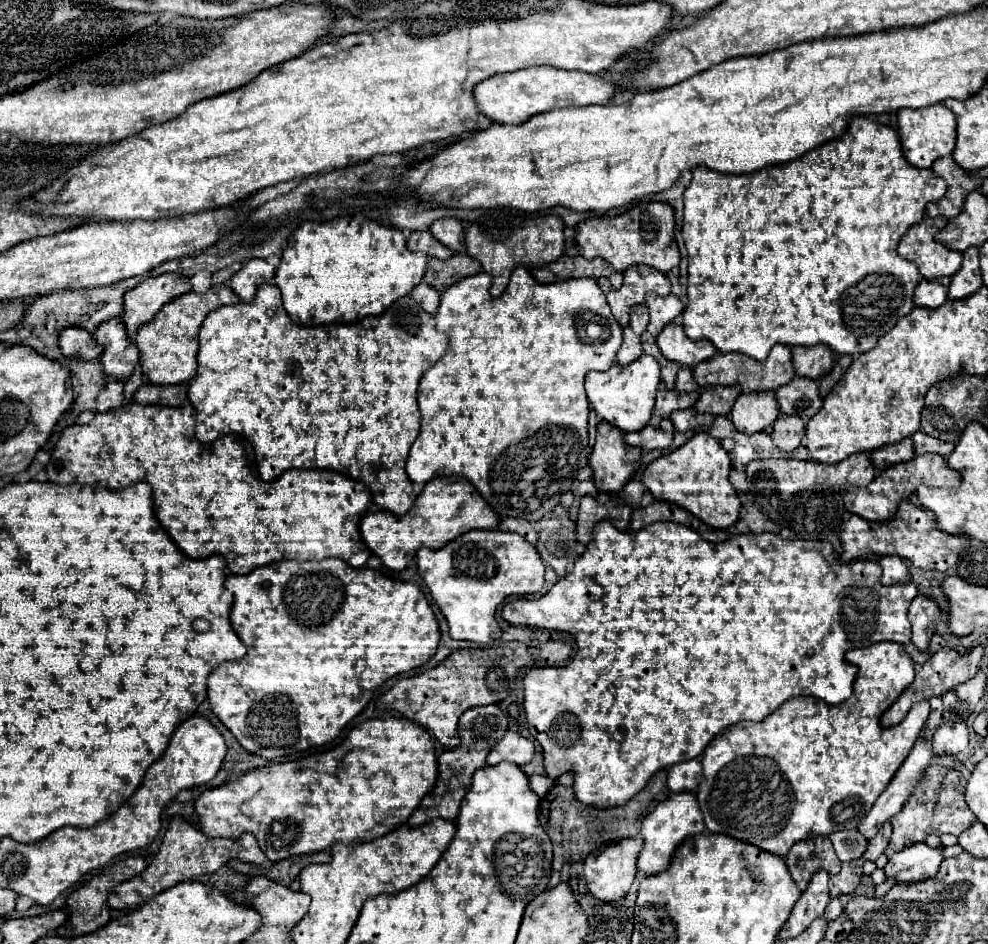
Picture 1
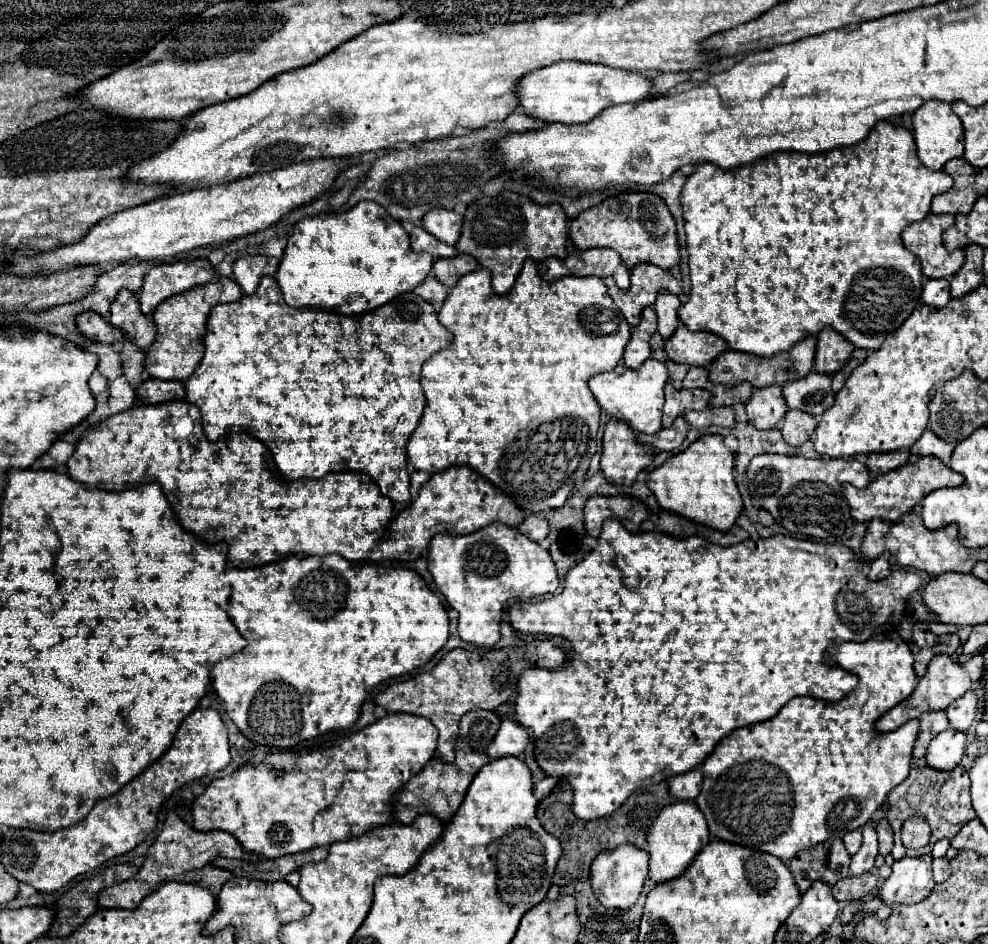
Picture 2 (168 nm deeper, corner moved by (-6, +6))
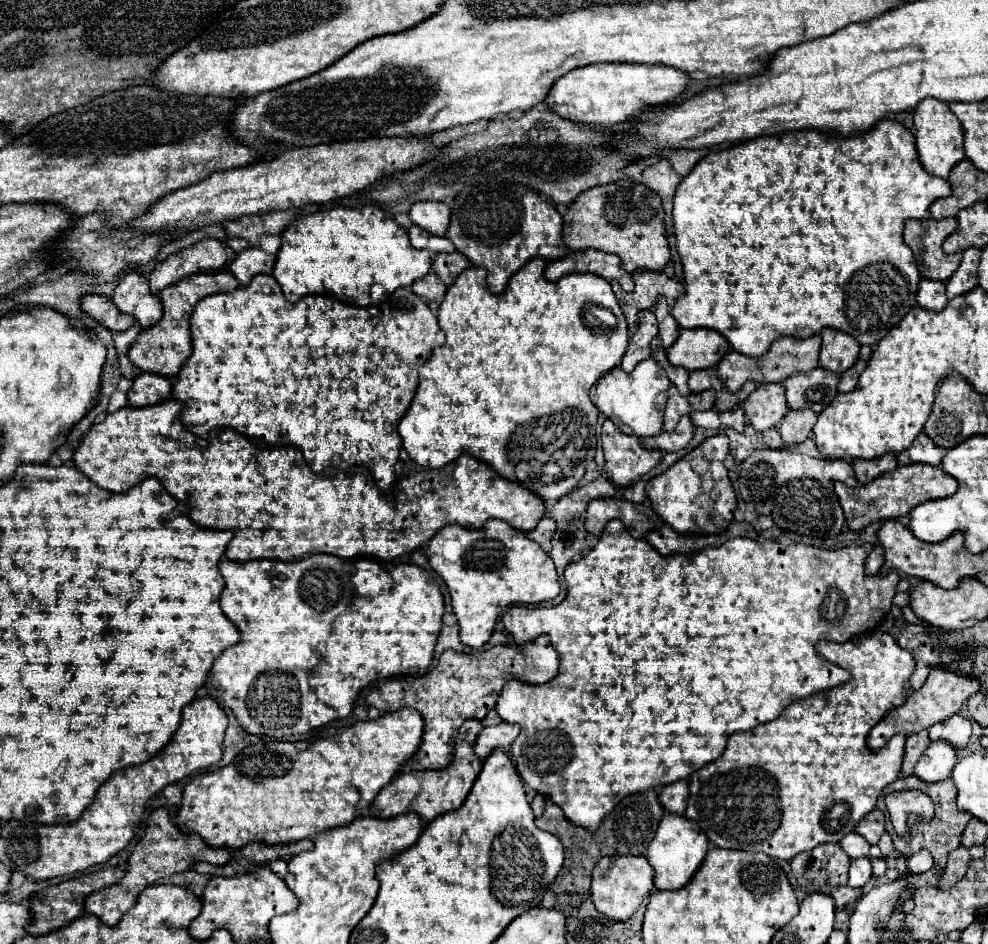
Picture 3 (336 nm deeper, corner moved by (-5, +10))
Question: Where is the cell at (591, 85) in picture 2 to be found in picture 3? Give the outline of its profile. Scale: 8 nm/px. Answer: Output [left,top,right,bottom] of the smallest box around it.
[545,63,689,127]

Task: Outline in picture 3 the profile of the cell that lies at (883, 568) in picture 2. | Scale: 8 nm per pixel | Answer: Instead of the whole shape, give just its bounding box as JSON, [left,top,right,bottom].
[865,545,883,575]

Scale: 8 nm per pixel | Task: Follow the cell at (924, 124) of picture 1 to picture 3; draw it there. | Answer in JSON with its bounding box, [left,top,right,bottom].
[915,99,965,177]

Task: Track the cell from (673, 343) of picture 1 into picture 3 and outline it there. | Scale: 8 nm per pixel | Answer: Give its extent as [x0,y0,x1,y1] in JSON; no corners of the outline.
[667,327,729,371]

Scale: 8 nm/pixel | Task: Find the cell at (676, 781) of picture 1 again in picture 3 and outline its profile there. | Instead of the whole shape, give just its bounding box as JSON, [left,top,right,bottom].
[659,779,689,815]

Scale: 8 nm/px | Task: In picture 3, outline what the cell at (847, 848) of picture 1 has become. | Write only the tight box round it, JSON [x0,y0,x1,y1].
[839,833,869,859]

